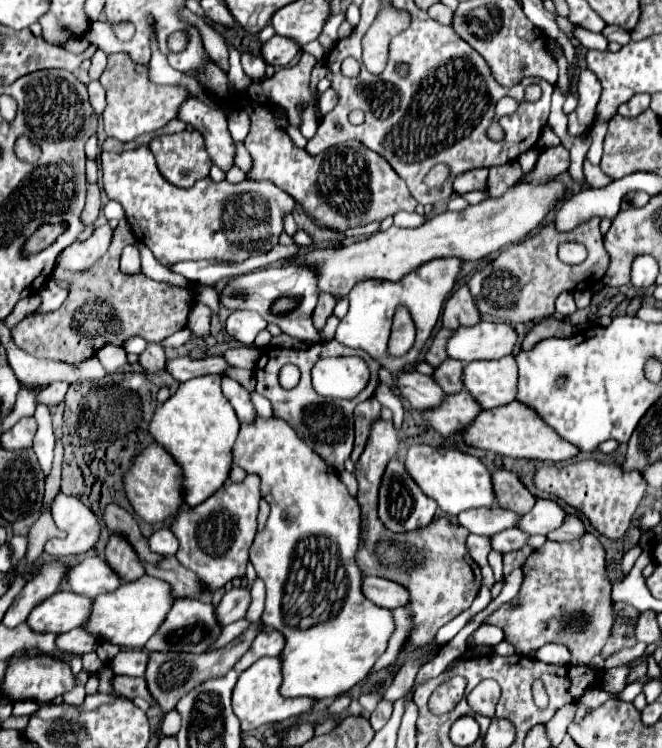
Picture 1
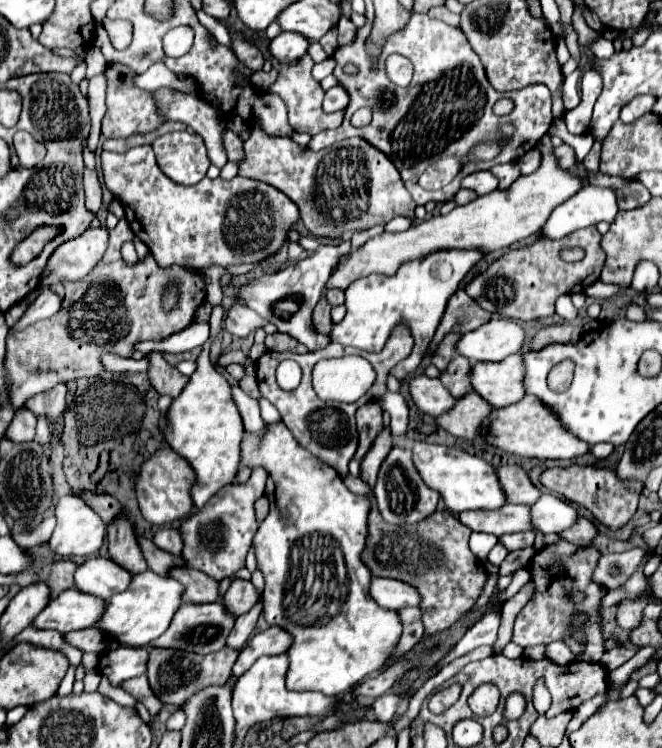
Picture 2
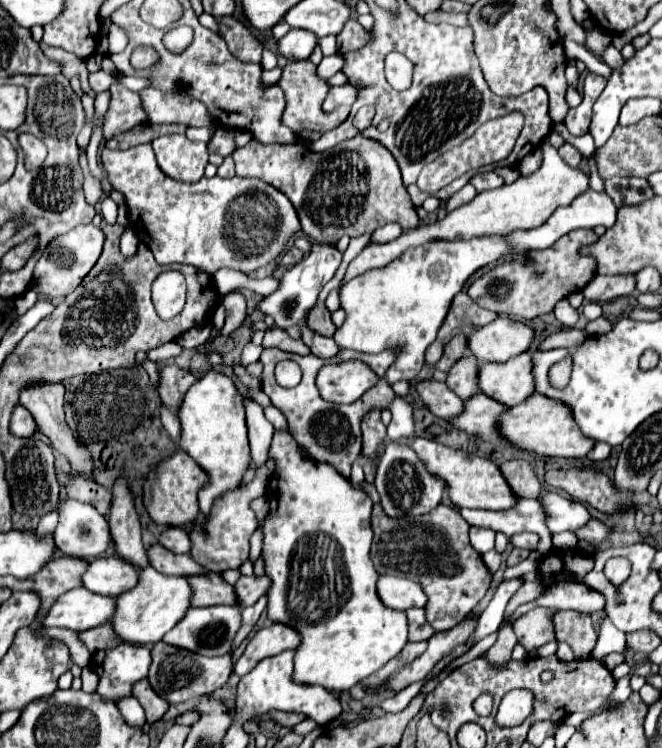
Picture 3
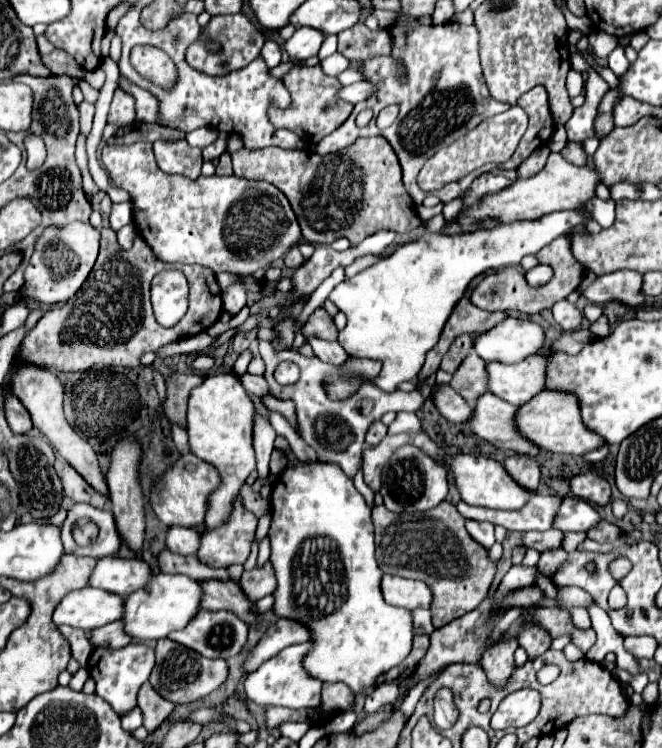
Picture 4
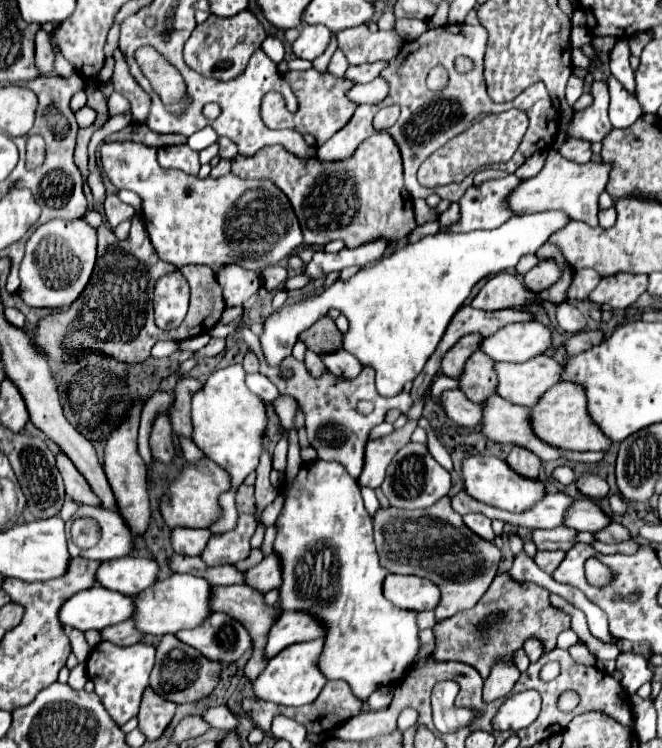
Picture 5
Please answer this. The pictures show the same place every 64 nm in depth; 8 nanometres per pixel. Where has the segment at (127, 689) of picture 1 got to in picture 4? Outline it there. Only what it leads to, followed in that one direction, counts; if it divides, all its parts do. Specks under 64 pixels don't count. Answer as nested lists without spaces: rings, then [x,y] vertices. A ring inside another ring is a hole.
[[[148,682],[142,684],[142,688],[138,690],[138,706],[142,708],[144,726],[148,732],[154,732],[174,710],[174,704],[156,694],[156,690]]]

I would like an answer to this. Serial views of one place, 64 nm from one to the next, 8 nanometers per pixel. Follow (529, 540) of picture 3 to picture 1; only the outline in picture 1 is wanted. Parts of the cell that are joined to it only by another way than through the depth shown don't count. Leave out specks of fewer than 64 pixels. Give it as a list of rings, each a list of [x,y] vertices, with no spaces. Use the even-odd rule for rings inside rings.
[[[506,528],[506,530],[490,536],[490,544],[492,544],[492,550],[506,554],[512,550],[520,550],[526,544],[526,538],[528,538],[526,532],[522,532],[518,528]]]

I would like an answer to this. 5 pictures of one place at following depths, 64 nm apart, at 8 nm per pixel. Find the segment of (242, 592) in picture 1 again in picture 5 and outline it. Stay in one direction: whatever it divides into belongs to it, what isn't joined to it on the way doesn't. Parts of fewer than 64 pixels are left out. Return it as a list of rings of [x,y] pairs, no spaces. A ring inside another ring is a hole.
[[[270,554],[260,564],[252,566],[250,570],[244,572],[244,584],[258,590],[260,594],[280,588],[280,582],[282,582],[282,572],[280,572],[278,558],[274,554]]]

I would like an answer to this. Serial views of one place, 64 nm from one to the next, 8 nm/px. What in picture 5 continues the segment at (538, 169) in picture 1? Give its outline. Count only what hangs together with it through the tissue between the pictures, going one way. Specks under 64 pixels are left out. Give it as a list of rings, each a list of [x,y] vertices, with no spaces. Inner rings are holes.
[[[566,140],[560,148],[560,154],[570,160],[570,162],[576,162],[576,164],[586,164],[590,162],[592,158],[592,152],[590,152],[590,144],[586,144],[586,140]]]

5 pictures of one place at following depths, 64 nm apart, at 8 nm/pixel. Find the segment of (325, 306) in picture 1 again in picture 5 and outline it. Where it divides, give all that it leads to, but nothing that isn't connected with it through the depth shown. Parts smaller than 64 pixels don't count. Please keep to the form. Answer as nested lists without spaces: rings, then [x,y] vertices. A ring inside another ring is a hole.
[[[322,316],[310,328],[306,328],[306,332],[302,332],[300,340],[314,352],[334,352],[338,346],[342,346],[342,332],[336,328],[332,318]]]

